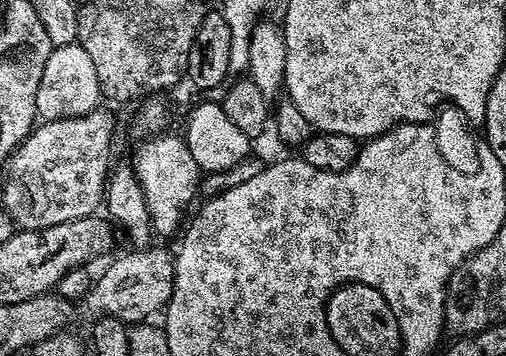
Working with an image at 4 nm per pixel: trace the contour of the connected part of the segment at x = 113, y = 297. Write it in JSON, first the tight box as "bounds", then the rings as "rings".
{"bounds":[83,247,174,323],"rings":[[[150,247],[129,251],[126,257],[117,257],[101,273],[101,278],[90,284],[83,304],[93,315],[114,317],[126,323],[145,323],[153,312],[164,310],[173,290],[174,254],[165,249]]]}

